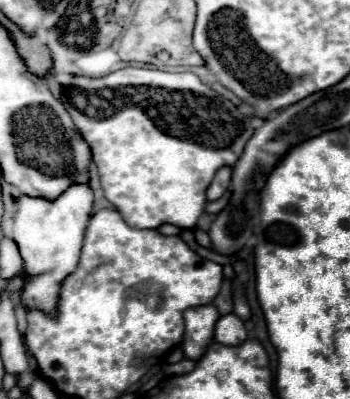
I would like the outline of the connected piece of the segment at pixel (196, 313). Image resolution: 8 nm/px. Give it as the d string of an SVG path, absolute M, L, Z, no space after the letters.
M213 304L195 306L183 312L185 318L185 334L181 342L181 350L189 360L201 360L207 352L207 346L213 340L215 322L219 320L219 312Z

